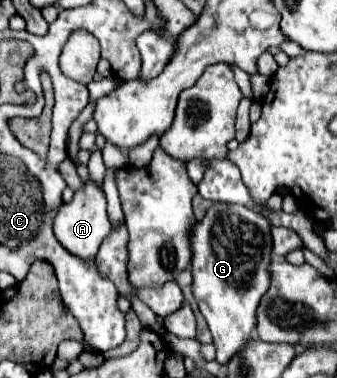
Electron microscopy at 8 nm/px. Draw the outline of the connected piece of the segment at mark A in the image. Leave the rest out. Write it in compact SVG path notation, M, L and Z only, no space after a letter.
M76 165L76 171L84 179L86 185L82 187L82 191L74 193L74 199L70 203L60 205L58 215L54 219L54 235L68 253L88 261L88 259L94 259L94 255L98 253L104 237L110 233L110 219L108 219L108 213L106 213L106 197L98 187L94 187L94 183L88 181L86 167Z

